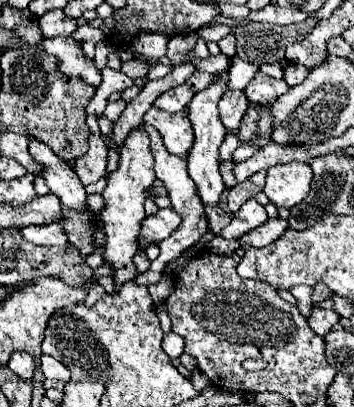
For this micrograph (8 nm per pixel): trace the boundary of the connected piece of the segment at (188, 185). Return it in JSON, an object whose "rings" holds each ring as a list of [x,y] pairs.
{"rings":[[[142,124],[142,130],[150,136],[150,152],[154,156],[154,172],[156,172],[156,178],[164,182],[166,190],[168,190],[168,198],[172,202],[172,208],[182,216],[182,224],[180,228],[166,240],[162,240],[158,246],[160,246],[160,256],[156,260],[152,260],[148,272],[144,274],[138,274],[136,276],[136,284],[142,284],[142,286],[148,286],[148,284],[156,284],[166,268],[168,262],[172,262],[174,258],[180,256],[180,252],[186,252],[192,244],[196,244],[204,234],[208,234],[208,218],[206,218],[206,212],[204,212],[204,204],[200,200],[200,196],[196,194],[196,184],[192,182],[192,178],[188,176],[186,172],[186,160],[180,158],[180,156],[174,156],[174,154],[168,154],[164,142],[162,142],[162,136],[156,128],[148,126],[148,124]]]}

